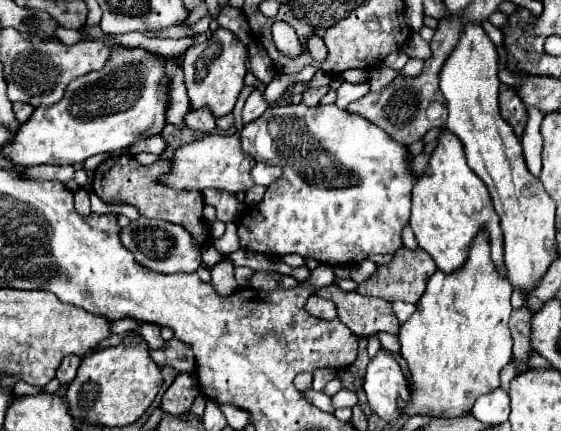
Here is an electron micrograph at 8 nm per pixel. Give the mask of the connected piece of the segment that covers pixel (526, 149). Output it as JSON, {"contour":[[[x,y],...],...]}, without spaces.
{"contour":[[[529,109],[529,121],[527,121],[527,127],[525,127],[525,133],[523,133],[523,139],[521,139],[527,169],[535,177],[539,176],[542,168],[541,151],[543,141],[541,141],[541,135],[539,135],[541,119],[543,119],[541,111]]]}

